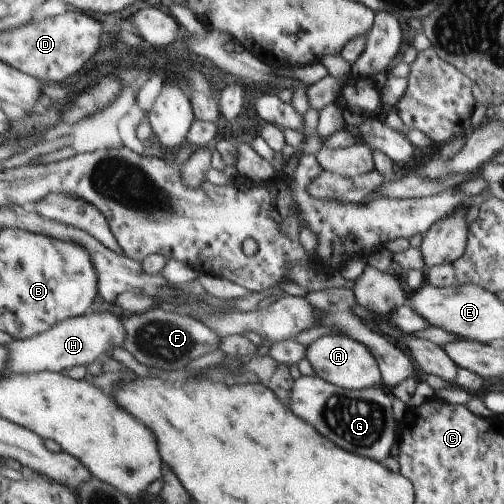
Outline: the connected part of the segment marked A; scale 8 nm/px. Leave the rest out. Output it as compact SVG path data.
M325 335L307 346L306 356L312 364L314 373L332 384L345 389L364 389L371 386L379 386L382 382L378 362L370 350L360 342L346 335Z

